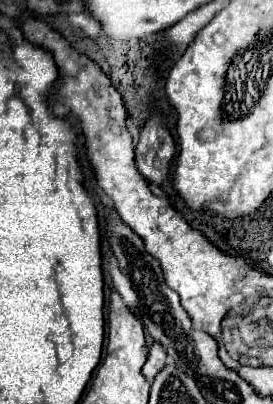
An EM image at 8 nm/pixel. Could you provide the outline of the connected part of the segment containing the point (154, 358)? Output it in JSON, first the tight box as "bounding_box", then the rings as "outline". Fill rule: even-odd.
{"bounding_box":[143,342,167,380],"outline":[[[153,342],[151,348],[149,348],[147,362],[145,362],[145,366],[143,366],[143,374],[145,374],[149,380],[155,378],[155,376],[163,370],[163,366],[165,366],[165,358],[167,358],[165,348],[161,348],[161,344]]]}

